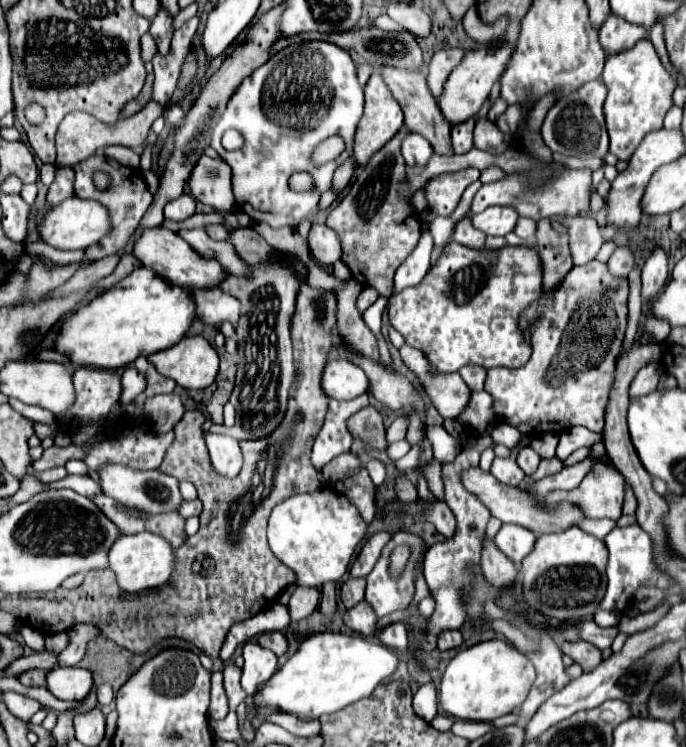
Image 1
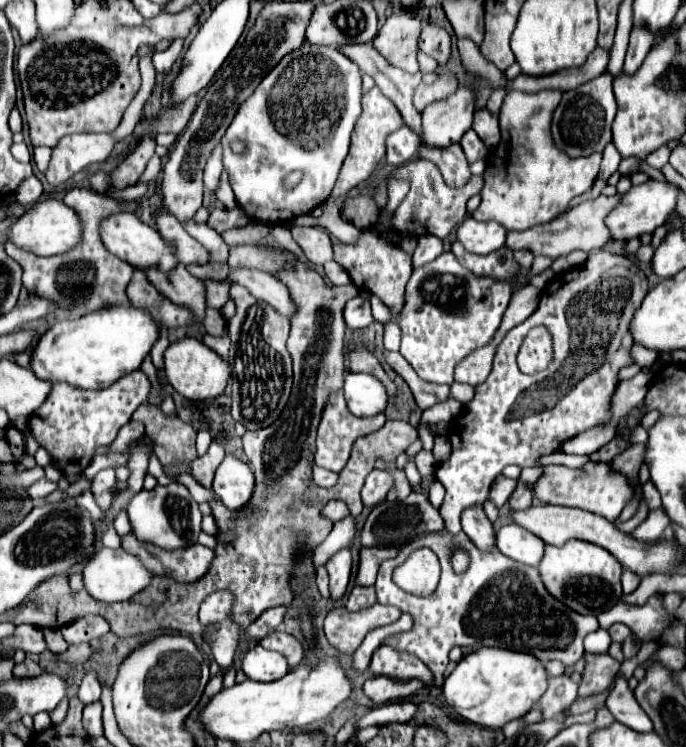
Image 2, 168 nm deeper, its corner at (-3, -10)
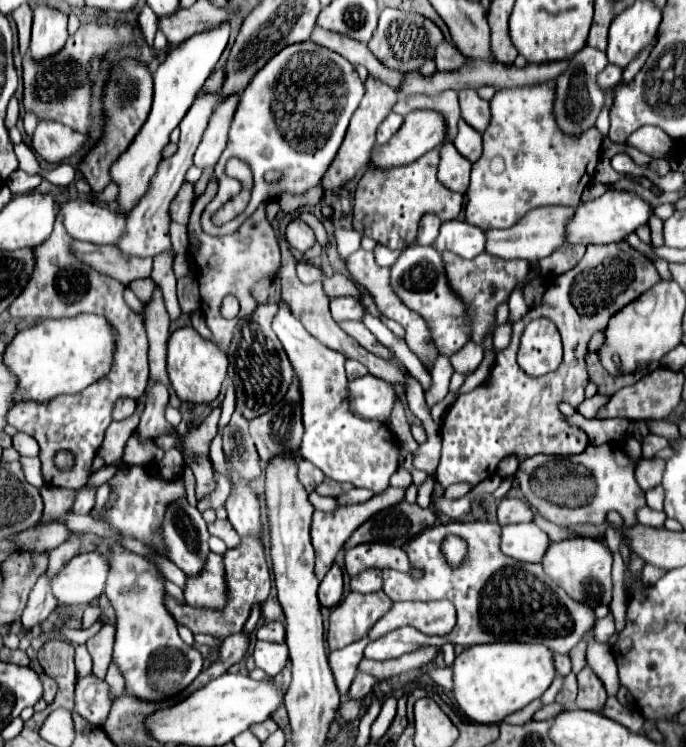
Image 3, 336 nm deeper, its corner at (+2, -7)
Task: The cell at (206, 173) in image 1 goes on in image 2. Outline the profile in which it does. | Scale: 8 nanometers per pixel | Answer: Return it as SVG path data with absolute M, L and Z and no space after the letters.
M217 147L209 159L209 163L205 165L205 189L209 189L213 195L219 187L219 177L223 171L223 163L221 163L221 147Z

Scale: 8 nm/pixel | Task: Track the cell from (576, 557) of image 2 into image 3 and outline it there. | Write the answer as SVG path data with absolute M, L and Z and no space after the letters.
M572 538L572 540L552 542L542 560L542 566L544 566L544 572L552 576L552 580L556 580L570 598L578 602L588 602L590 608L596 608L598 604L610 604L612 552L606 544L592 538Z

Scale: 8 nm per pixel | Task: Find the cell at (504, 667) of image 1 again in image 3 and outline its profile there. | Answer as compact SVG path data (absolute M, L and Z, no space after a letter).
M478 644L464 648L454 664L454 696L460 710L480 724L500 724L508 714L540 698L556 676L552 652L540 644Z

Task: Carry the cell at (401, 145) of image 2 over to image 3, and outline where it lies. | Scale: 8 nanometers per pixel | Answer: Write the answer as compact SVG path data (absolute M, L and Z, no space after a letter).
M390 112L390 114L386 116L386 120L384 120L384 122L380 124L380 128L378 128L378 134L376 134L378 144L386 144L386 142L392 138L392 134L402 126L402 122L404 122L404 118L402 118L400 114Z

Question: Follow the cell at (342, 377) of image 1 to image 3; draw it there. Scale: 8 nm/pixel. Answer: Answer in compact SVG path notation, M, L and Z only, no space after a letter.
M366 374L350 382L350 408L354 414L366 420L380 420L386 422L394 402L396 402L396 390L392 384Z

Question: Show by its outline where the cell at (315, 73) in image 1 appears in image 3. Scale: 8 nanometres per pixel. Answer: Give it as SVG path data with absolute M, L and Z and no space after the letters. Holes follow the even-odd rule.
M310 40L304 44L292 44L284 48L280 56L268 60L268 64L256 72L240 96L226 150L222 152L214 172L214 176L220 180L220 188L214 200L202 212L202 230L210 236L234 234L238 226L260 206L260 202L272 200L282 192L302 194L308 188L318 186L344 140L350 116L358 108L362 96L364 82L354 66L340 54ZM230 158L240 158L250 166L254 176L252 196L250 204L240 216L228 224L214 226L210 220L212 214L240 192L240 182L224 174L224 166ZM268 170L280 170L284 178L268 184L264 180Z

